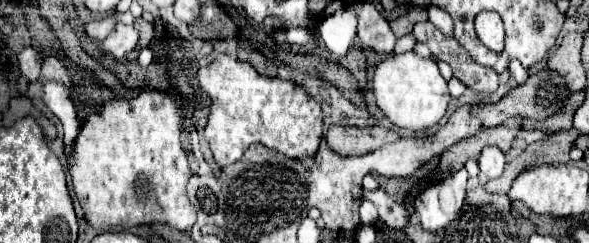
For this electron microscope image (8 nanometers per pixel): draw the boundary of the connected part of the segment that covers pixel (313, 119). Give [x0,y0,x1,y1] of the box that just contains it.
[197,54,323,166]

